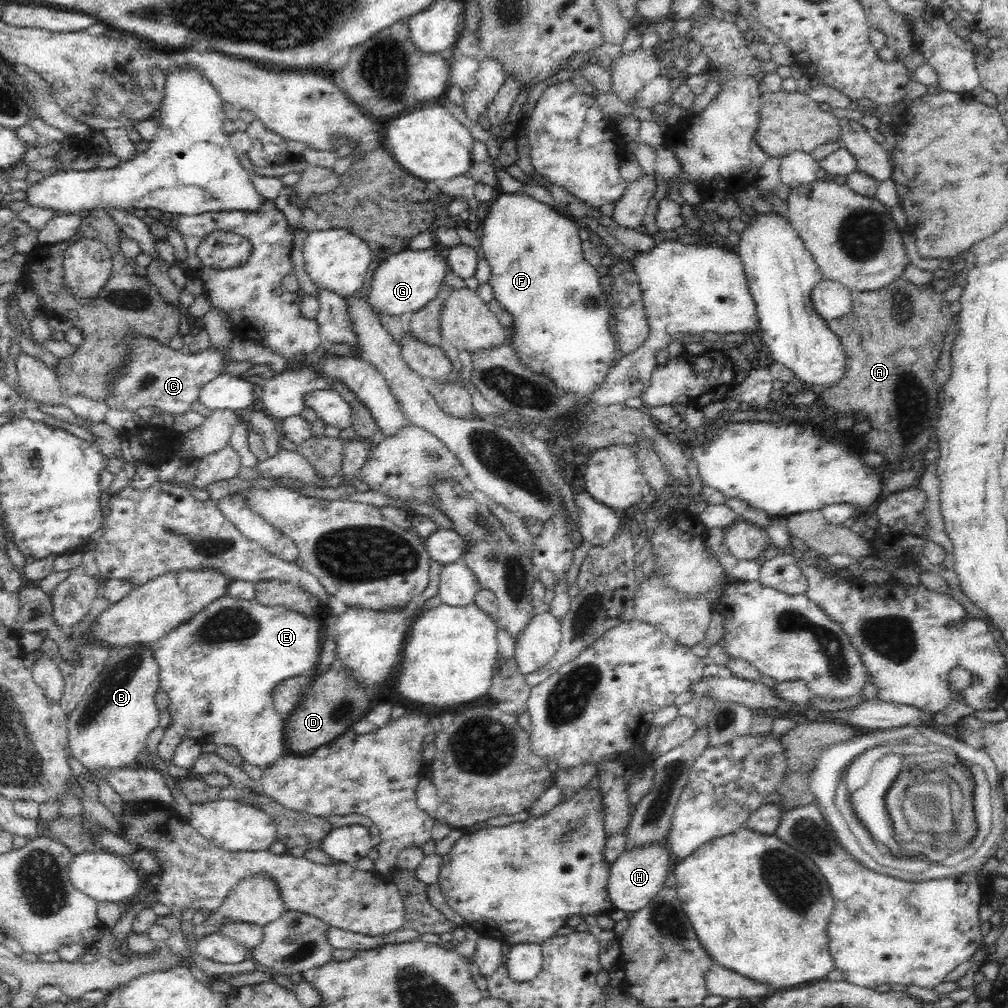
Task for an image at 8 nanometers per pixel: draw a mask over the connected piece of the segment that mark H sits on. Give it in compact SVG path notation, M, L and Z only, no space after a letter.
M666 840L625 850L610 865L607 893L611 906L622 912L638 912L648 906L655 894L664 887L666 874L674 867L674 860L667 849Z

